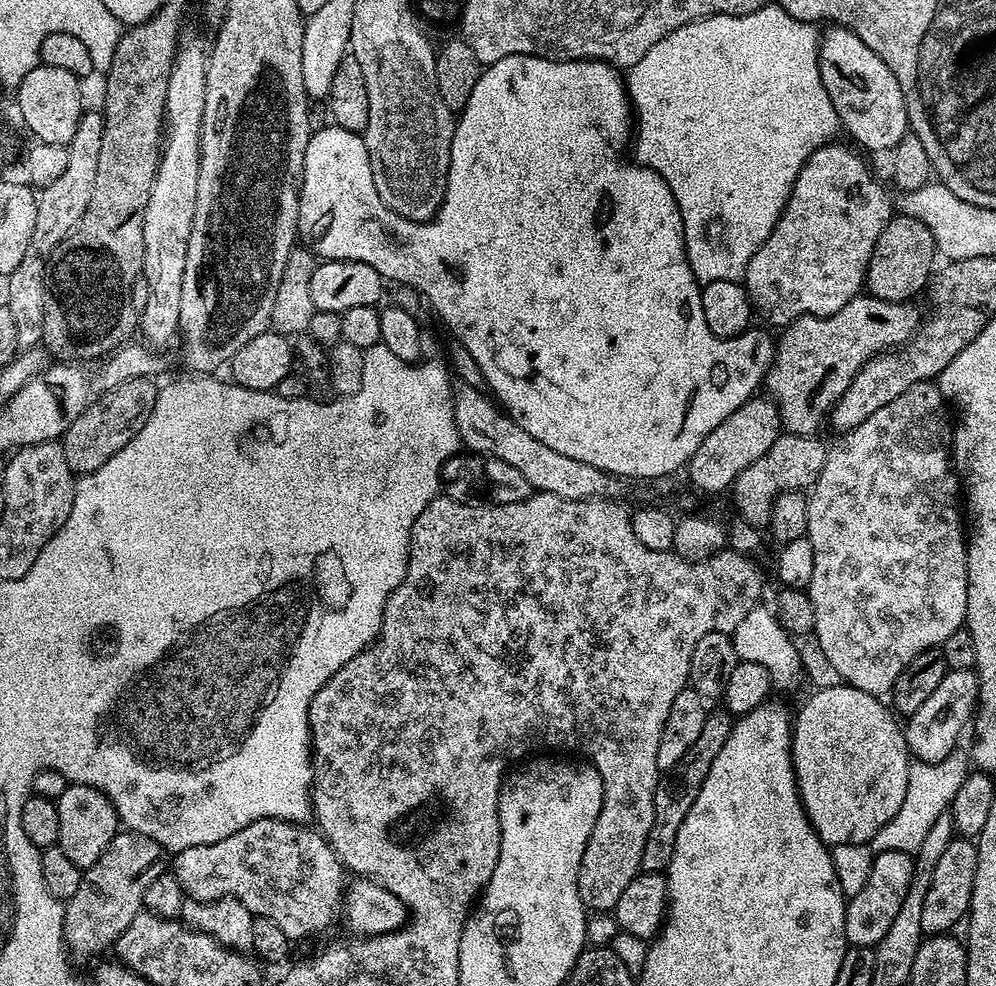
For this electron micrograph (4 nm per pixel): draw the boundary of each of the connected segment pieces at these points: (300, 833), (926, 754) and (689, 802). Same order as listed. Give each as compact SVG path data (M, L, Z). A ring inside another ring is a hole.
M274 818L250 822L250 826L242 826L242 830L230 834L225 840L190 846L175 853L173 860L176 861L170 864L171 875L178 878L187 899L221 900L224 896L232 896L242 902L242 906L246 906L253 917L274 918L289 941L304 940L311 932L326 931L338 920L346 891L346 869L336 857L336 851L315 827L308 827Z
M973 669L950 670L938 682L934 694L926 698L926 702L919 710L914 710L914 714L907 717L903 725L904 740L908 744L909 753L915 759L924 762L938 762L946 758L951 752L957 751L960 735L964 732L964 727L969 727L974 716L974 709L980 699L980 683Z
M727 710L709 711L706 723L702 726L702 734L694 741L694 746L686 750L682 762L678 762L669 772L661 775L654 790L654 826L650 826L650 838L646 838L646 850L642 850L641 872L667 873L670 858L674 858L674 842L678 842L678 829L686 822L686 814L690 814L690 806L694 806L694 798L698 798L698 790L702 790L702 782L706 782L706 774L710 774L710 766L714 766L714 758L718 758L718 750L726 746L726 738L730 738L734 717Z

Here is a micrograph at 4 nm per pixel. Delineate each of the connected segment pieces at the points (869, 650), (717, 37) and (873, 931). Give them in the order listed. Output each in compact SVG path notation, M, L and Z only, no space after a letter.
M925 382L910 386L910 390L906 390L898 398L894 398L894 402L886 402L886 406L882 406L882 410L874 410L874 414L870 414L870 418L866 418L866 422L862 422L862 426L854 426L854 430L843 433L839 437L840 440L836 445L828 448L828 457L822 466L822 474L816 479L815 484L810 489L808 496L808 530L807 538L810 546L814 546L814 574L810 578L807 586L808 597L814 606L814 618L816 619L816 627L814 629L814 640L820 643L820 652L828 659L828 664L837 672L839 679L845 684L854 686L858 690L866 690L866 694L871 696L883 697L885 694L891 693L894 682L898 678L898 674L902 674L902 670L906 670L906 666L910 666L910 662L914 662L914 658L918 658L918 654L922 654L931 648L940 648L946 642L946 638L950 638L950 634L954 634L959 628L965 627L966 624L966 598L968 597L968 545L966 543L966 524L960 521L960 512L956 509L956 503L962 500L962 485L960 477L954 467L953 457L950 455L949 449L945 447L946 441L950 436L950 412L946 407L944 395L941 394L935 383Z
M768 2L764 7L750 14L741 16L707 16L705 20L695 20L662 38L662 42L654 42L638 63L627 69L626 87L631 107L634 109L634 152L635 163L643 168L653 168L670 186L670 194L674 194L674 202L678 202L678 210L682 214L684 227L684 245L690 262L690 270L696 275L701 285L710 282L743 281L744 271L754 258L754 254L770 238L778 218L784 213L788 199L792 193L794 182L802 170L802 166L823 145L833 139L835 132L841 131L840 119L834 110L834 102L830 102L830 94L826 94L826 86L822 86L820 73L820 37L817 25L807 24L798 18L790 18L779 3Z
M886 850L873 855L866 886L862 886L862 890L847 901L844 909L844 933L851 947L874 949L882 941L906 899L914 866L913 857L907 852Z

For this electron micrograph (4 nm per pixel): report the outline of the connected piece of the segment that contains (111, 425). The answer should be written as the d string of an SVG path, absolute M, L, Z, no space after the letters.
M143 376L142 378L130 378L130 382L121 382L119 386L114 386L98 402L91 404L74 422L64 431L62 443L66 462L70 466L73 474L83 474L98 470L98 466L106 466L142 426L150 418L150 414L156 405L156 394L158 384L155 379Z

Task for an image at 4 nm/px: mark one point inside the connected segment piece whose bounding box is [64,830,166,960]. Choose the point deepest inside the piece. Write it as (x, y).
(112, 893)

